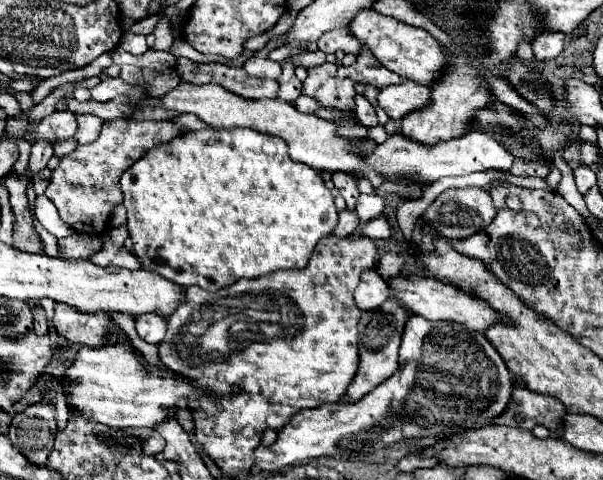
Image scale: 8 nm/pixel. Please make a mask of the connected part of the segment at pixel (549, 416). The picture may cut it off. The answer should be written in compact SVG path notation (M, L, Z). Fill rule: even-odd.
M515 380L513 388L515 390L511 394L507 410L497 416L493 424L505 424L523 430L531 430L535 424L543 424L557 438L561 438L561 418L565 414L565 406L555 398L527 390L523 380Z

